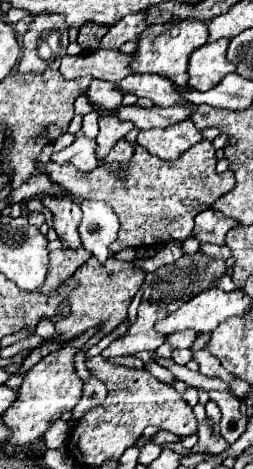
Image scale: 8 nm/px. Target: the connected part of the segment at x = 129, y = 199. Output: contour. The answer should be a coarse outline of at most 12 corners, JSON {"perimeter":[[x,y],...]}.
{"perimeter":[[200,141],[176,161],[136,145],[90,173],[36,167],[120,219],[110,250],[192,237],[234,187]]}

